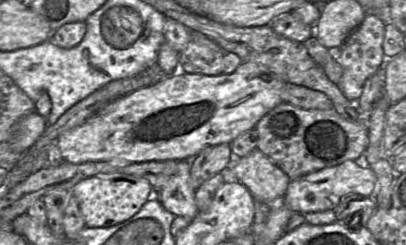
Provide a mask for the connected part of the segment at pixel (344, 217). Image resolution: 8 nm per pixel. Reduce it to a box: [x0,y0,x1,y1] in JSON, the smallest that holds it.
[333,194,377,229]

